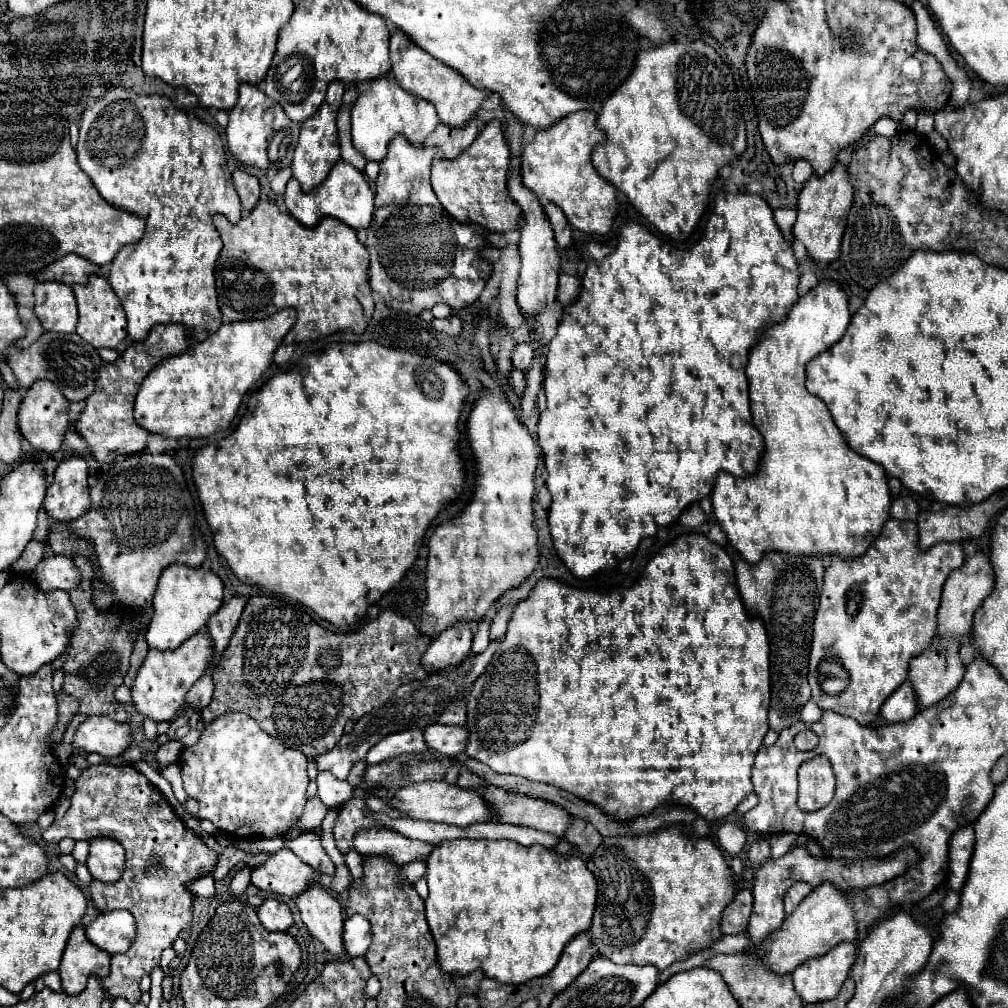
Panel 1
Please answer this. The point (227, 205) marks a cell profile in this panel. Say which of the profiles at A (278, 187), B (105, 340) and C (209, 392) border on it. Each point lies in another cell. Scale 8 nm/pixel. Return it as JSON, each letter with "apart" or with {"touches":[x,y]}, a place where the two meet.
{"A":"apart","B":{"touches":[121,303]},"C":{"touches":[208,335]}}

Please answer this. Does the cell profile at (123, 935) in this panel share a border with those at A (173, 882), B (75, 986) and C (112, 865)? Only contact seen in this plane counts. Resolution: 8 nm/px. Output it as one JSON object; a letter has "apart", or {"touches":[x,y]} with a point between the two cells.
{"A":{"touches":[135,927]},"B":{"touches":[93,943]},"C":"apart"}

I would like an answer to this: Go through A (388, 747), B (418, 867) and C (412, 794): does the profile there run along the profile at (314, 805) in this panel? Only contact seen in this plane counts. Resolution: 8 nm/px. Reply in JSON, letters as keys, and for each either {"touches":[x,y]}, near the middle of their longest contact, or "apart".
{"A":"apart","B":"apart","C":"apart"}

